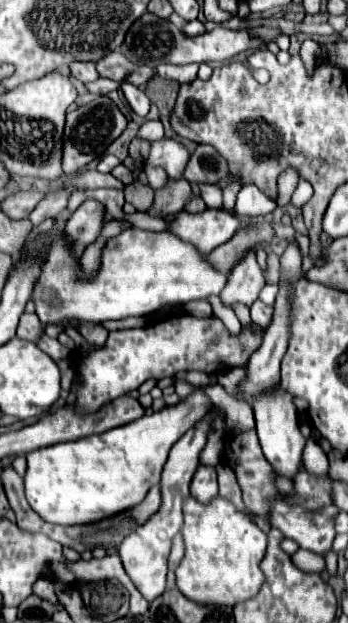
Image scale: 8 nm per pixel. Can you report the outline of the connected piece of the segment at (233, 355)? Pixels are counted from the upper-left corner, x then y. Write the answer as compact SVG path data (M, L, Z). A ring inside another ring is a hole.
M171 317L165 321L149 323L143 329L111 331L103 349L93 351L81 359L79 373L83 383L77 399L87 409L99 409L103 403L137 389L149 377L163 379L179 371L193 369L211 375L237 365L245 365L249 355L261 345L259 333L259 327L255 333L243 329L239 337L233 337L217 317Z

